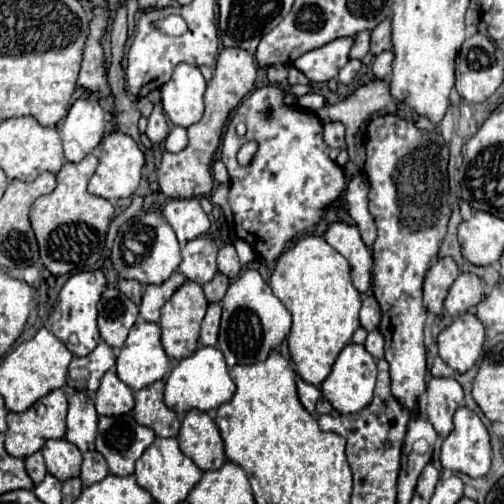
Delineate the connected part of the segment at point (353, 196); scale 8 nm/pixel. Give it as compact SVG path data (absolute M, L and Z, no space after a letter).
M356 174L348 188L346 188L346 202L348 202L348 212L352 216L352 220L356 222L360 234L362 234L362 240L366 246L372 246L374 240L376 240L376 224L374 224L374 218L368 210L368 180L364 174Z

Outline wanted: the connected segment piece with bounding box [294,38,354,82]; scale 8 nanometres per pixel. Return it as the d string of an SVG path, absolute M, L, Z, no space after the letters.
M334 40L334 44L326 44L316 48L314 52L306 52L294 60L294 66L308 76L310 82L328 82L330 78L338 76L340 68L348 62L348 52L354 40Z

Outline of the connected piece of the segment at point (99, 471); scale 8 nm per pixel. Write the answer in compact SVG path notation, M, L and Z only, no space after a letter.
M88 450L84 452L84 462L82 462L82 472L80 472L80 480L84 486L90 486L102 478L108 476L108 464L104 460L104 456L96 450Z

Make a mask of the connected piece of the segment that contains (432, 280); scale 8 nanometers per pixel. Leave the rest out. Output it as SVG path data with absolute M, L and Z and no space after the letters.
M452 258L436 260L424 280L424 306L428 312L442 316L444 314L444 298L450 290L450 284L460 276L460 270Z

